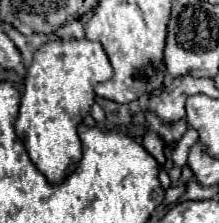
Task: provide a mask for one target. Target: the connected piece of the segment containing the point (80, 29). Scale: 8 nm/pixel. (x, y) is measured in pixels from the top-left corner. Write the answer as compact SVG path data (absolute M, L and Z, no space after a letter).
M73 20L73 22L69 22L67 26L59 28L55 34L57 34L57 36L63 36L63 38L67 38L67 36L83 38L83 36L85 36L85 26L81 24L81 20Z

